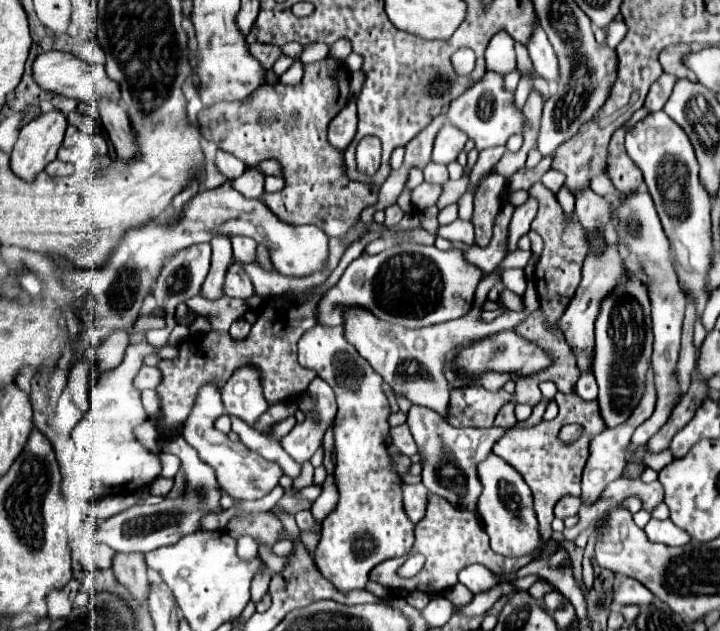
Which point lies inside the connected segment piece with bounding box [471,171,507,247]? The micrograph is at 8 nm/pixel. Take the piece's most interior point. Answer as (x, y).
(488, 199)

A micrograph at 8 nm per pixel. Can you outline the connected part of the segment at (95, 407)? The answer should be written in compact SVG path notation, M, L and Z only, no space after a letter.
M143 339L141 343L129 345L121 365L103 371L95 385L89 389L89 411L73 427L73 451L65 461L61 459L63 473L63 497L79 501L97 501L105 495L137 493L149 487L161 472L159 455L145 449L137 439L133 429L147 421L147 413L141 405L141 391L133 385L135 375L143 365L143 357L149 353L159 353Z

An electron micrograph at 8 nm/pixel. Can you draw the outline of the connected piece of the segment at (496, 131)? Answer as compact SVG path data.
M487 71L481 81L477 81L473 87L469 87L453 105L449 105L447 121L457 125L461 131L469 135L469 139L475 141L477 151L483 151L487 147L499 147L505 145L511 135L523 135L525 131L525 117L523 111L515 105L513 93L503 87L501 73Z

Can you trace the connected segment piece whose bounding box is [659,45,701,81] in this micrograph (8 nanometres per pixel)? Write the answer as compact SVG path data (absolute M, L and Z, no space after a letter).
M671 45L671 47L667 47L667 49L663 49L659 54L659 62L662 66L662 69L665 73L675 75L677 78L687 78L691 79L691 81L697 81L697 77L693 75L693 72L683 67L683 63L681 63L681 57L685 55L685 53L689 53L689 51L697 51L697 49L701 49L701 45Z

